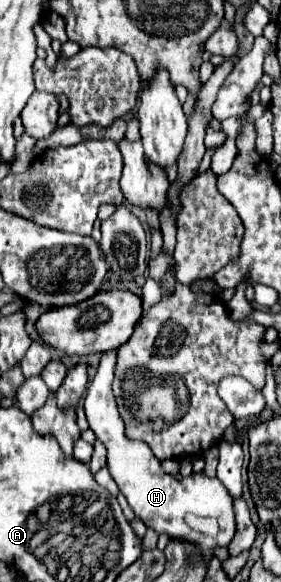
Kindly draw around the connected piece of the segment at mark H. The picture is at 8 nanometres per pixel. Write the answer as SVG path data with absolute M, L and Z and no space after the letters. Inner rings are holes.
M107 351L103 353L97 375L85 395L85 415L95 437L107 447L107 465L111 477L117 483L119 491L129 501L135 515L141 517L147 527L153 527L157 533L165 533L171 539L183 539L187 543L197 545L197 553L191 555L191 561L205 559L209 563L209 559L213 557L213 547L217 545L227 547L233 539L235 533L235 515L231 507L233 497L217 477L207 477L203 471L181 479L163 473L161 463L155 459L155 455L151 455L151 449L145 443L131 441L125 437L123 419L117 413L115 397L111 391L113 369L115 369L115 351ZM193 519L201 519L201 529L190 524L193 522L189 521Z

